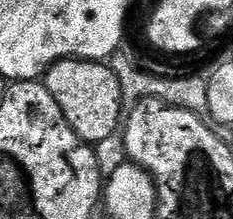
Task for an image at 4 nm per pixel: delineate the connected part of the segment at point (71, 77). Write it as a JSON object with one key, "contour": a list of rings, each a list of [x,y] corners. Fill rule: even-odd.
{"contour":[[[74,59],[58,61],[47,70],[45,84],[49,95],[53,95],[57,102],[57,107],[61,107],[61,115],[65,115],[69,127],[73,127],[75,134],[88,145],[100,145],[105,139],[120,132],[125,117],[125,98],[121,83],[110,64]]]}

